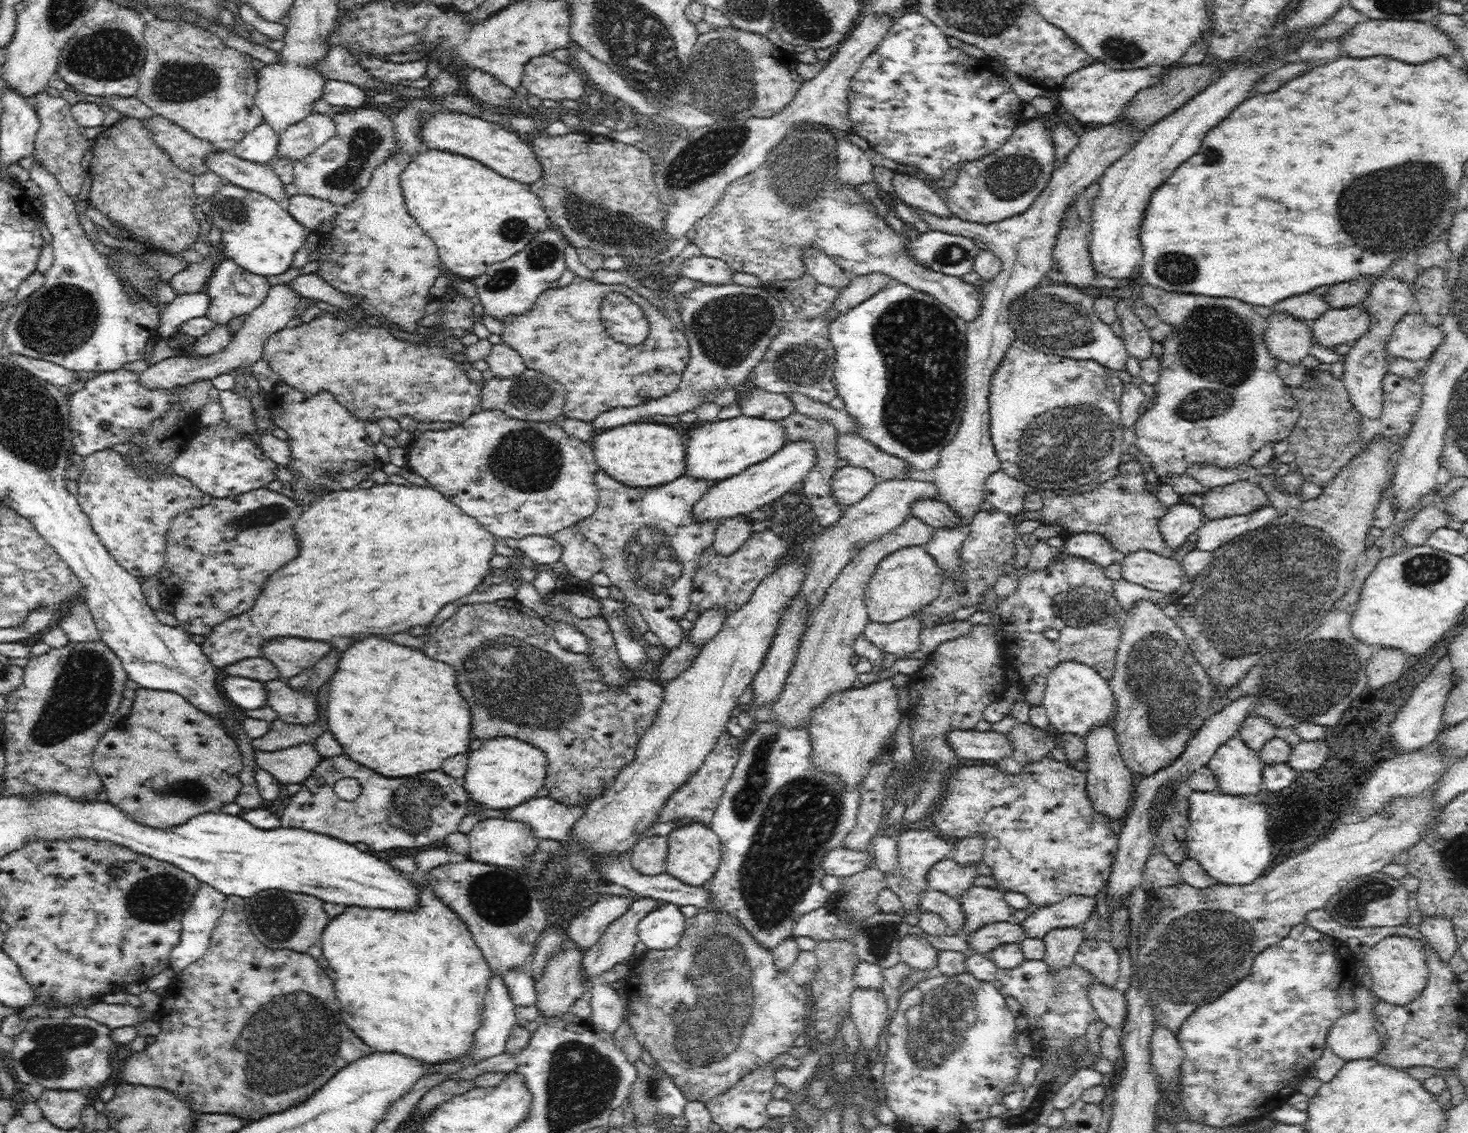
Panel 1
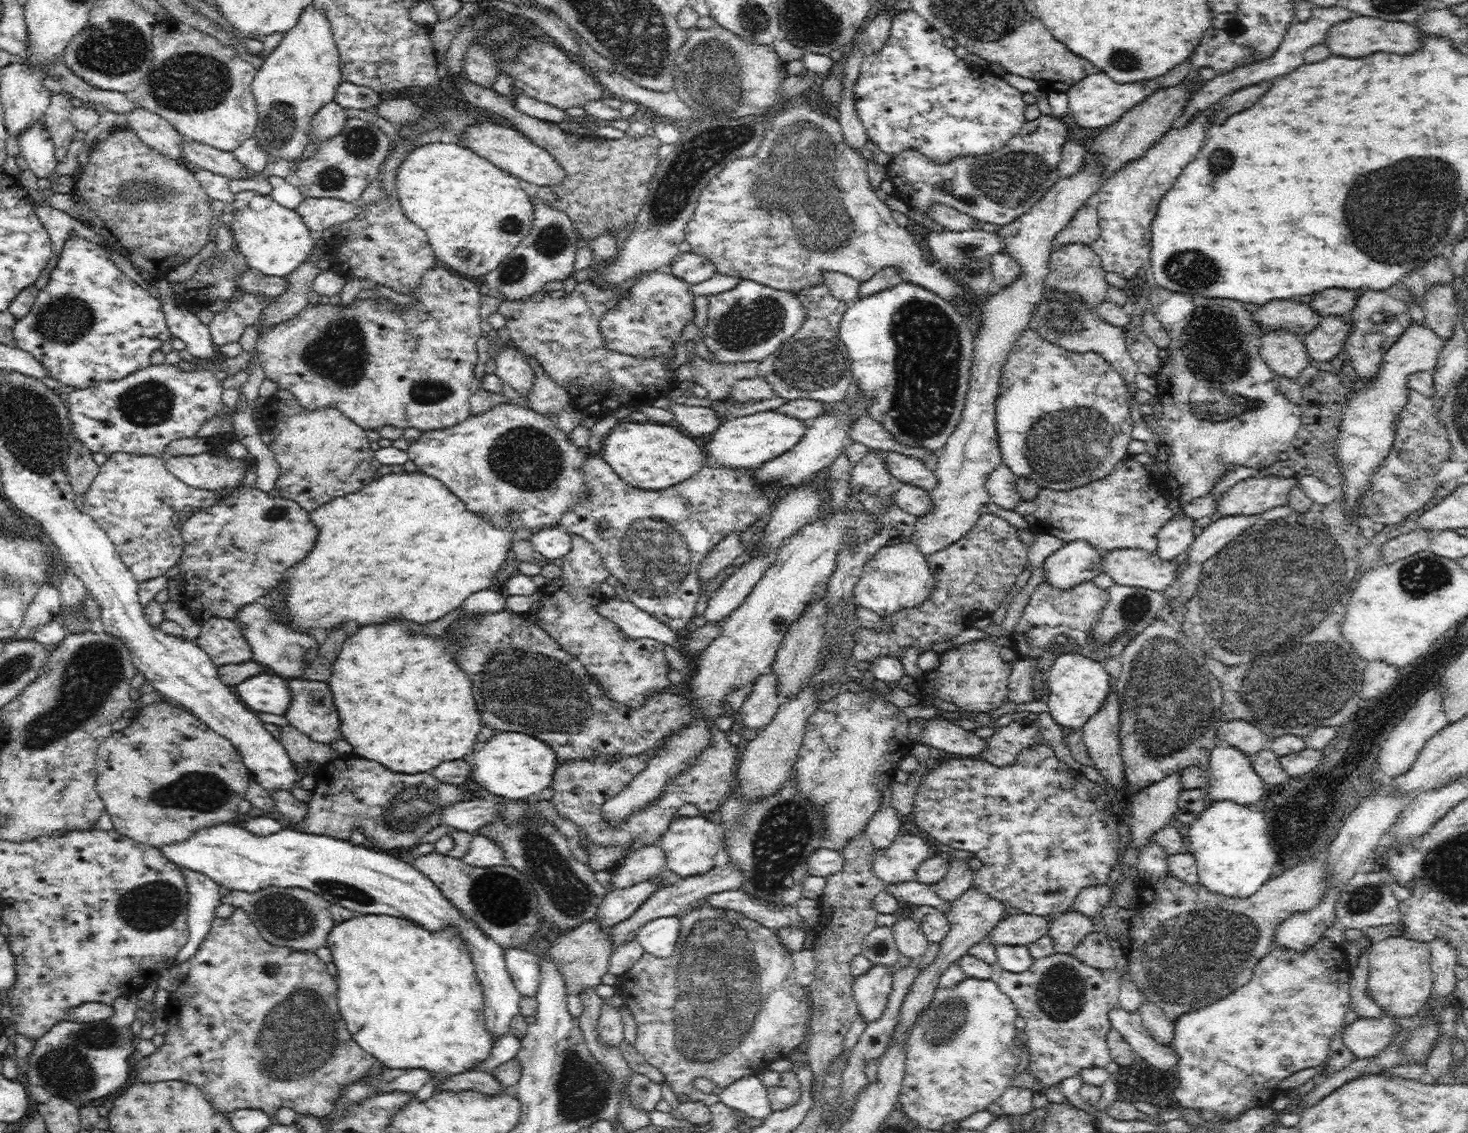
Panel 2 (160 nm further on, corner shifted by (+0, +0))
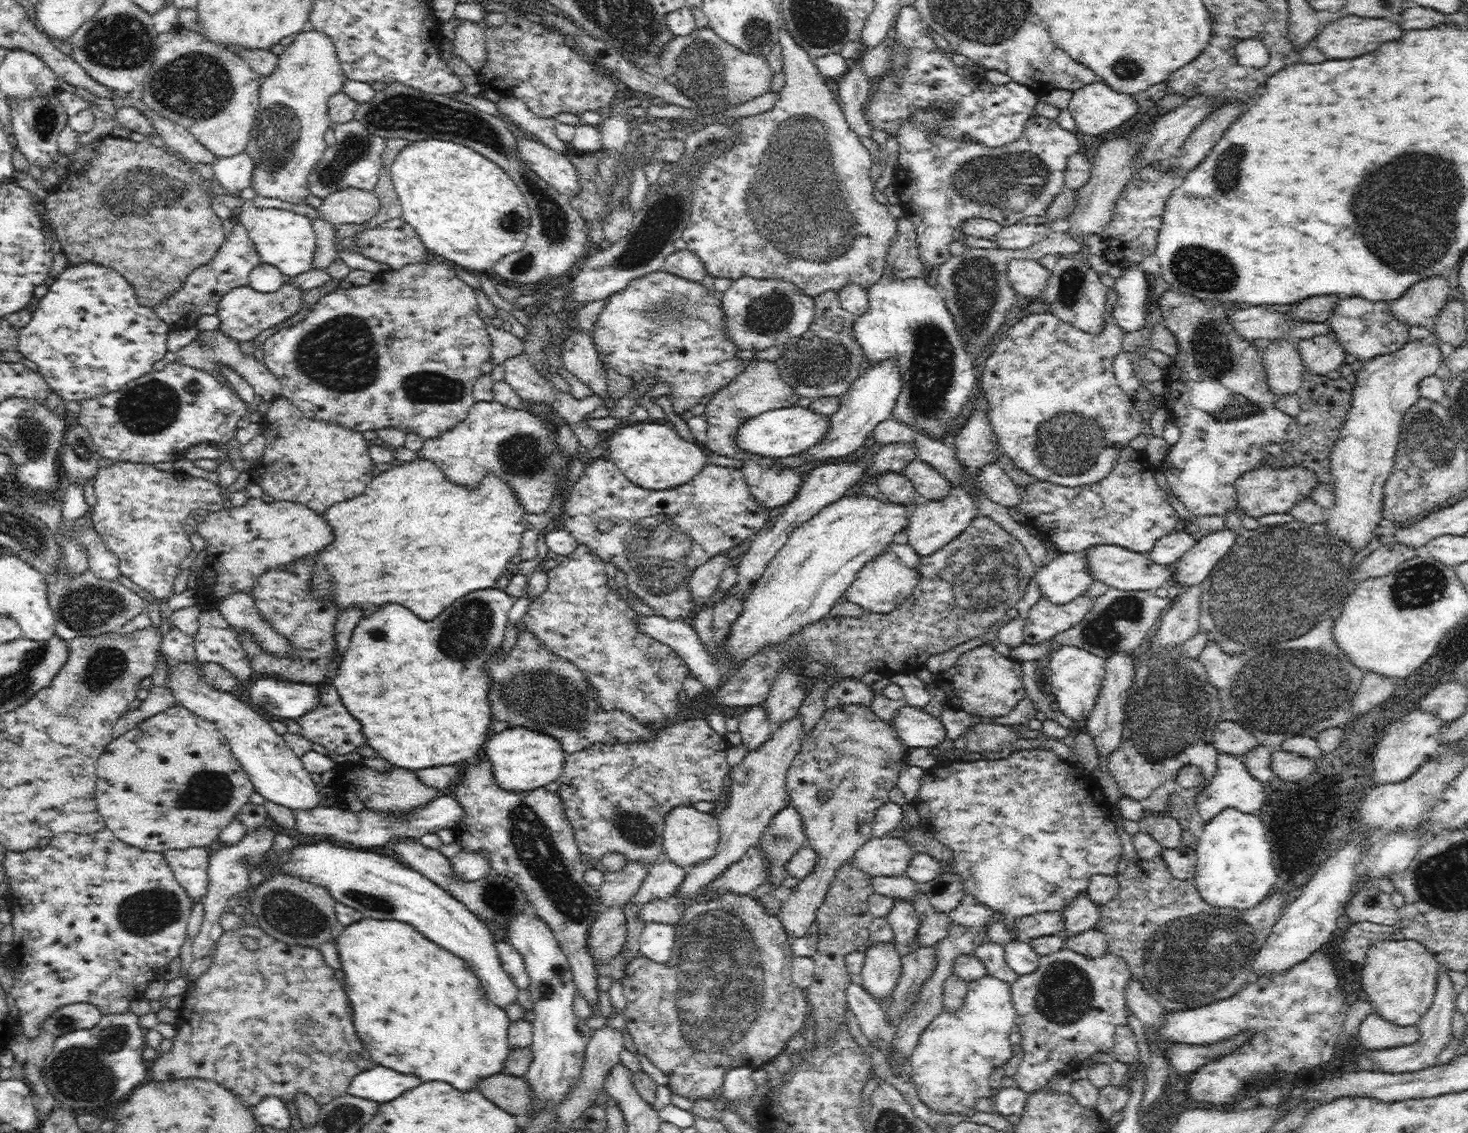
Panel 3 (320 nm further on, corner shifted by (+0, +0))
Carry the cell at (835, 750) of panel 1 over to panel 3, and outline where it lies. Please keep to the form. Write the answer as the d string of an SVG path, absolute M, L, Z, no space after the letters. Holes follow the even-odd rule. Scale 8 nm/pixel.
M842 704L826 709L816 726L806 732L801 749L788 769L786 790L802 819L807 846L818 853L818 863L814 872L792 889L794 892L782 903L777 914L791 940L808 932L811 924L817 920L819 907L824 903L838 870L855 856L862 844L872 839L875 812L889 801L890 791L897 786L907 750L893 723L878 718L870 706L861 704Z

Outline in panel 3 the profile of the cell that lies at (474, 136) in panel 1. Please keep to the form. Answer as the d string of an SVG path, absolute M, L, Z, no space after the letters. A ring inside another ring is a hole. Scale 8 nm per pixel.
M516 138L521 160L536 175L552 185L558 192L569 196L578 194L578 175L576 168L566 155L546 147L541 141Z

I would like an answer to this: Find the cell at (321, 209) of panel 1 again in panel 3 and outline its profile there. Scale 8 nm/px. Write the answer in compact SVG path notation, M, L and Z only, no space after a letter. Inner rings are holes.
M350 187L333 192L322 199L322 204L316 208L320 219L335 225L356 223L362 224L370 220L382 203L372 190Z

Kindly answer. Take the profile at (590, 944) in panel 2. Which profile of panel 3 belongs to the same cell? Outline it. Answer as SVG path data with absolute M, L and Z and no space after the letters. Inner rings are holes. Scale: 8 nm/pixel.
M622 906L608 908L591 925L588 932L588 951L594 966L609 963L621 952L626 942L627 919Z

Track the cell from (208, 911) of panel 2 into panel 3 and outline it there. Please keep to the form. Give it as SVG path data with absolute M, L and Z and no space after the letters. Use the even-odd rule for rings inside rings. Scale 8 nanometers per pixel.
M202 846L163 853L176 881L190 895L194 904L203 902L202 898L208 892L210 853L209 848Z

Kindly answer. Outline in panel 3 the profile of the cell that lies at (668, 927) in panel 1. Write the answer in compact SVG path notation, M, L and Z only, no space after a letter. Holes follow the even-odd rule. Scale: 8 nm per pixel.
M658 922L646 923L638 941L640 954L653 964L668 962L673 954L676 927Z

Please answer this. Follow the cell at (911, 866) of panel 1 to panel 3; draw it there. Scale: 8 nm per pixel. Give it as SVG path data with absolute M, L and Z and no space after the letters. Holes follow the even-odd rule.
M872 837L856 852L854 864L867 876L904 875L916 851L904 837Z

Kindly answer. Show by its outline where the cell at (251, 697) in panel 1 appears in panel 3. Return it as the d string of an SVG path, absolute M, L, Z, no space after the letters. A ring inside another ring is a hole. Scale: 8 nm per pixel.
M260 675L249 686L250 704L264 708L276 718L298 718L318 704L318 687L282 677Z

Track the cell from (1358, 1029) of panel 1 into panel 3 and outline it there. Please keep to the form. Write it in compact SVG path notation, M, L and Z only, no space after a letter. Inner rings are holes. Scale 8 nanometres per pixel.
M1374 1012L1362 1020L1355 1039L1369 1051L1412 1044L1418 1038L1420 1038L1418 1025L1398 1026Z

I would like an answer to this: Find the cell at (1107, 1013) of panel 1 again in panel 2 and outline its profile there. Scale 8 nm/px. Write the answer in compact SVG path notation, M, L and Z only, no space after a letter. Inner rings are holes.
M1121 1006L1112 1008L1109 1019L1112 1029L1118 1031L1135 1054L1146 1060L1147 1064L1165 1071L1176 1069L1178 1053L1171 1045L1159 1043L1150 1036L1138 1010L1128 1012Z

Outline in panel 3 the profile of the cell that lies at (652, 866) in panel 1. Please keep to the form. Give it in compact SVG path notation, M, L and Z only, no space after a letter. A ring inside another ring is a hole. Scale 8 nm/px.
M630 861L622 871L606 872L604 882L597 887L602 905L606 908L626 905L641 888L648 868L650 865Z

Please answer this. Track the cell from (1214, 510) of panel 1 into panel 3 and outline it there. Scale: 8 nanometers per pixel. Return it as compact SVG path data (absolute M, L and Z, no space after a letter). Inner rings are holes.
M1266 462L1245 472L1236 480L1237 508L1243 516L1261 518L1266 514L1289 513L1300 501L1309 499L1314 486L1318 484L1318 477L1314 471L1296 466L1286 466L1283 469L1273 468Z

